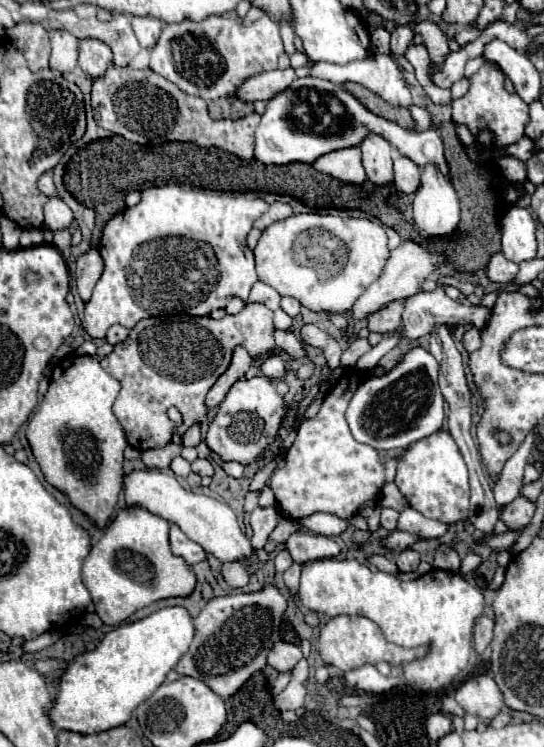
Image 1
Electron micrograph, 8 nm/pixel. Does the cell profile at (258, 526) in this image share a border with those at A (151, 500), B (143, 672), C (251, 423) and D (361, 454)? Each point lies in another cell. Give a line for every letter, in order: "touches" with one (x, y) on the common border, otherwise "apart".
A: touches (250, 541)
B: apart
C: apart
D: touches (278, 510)

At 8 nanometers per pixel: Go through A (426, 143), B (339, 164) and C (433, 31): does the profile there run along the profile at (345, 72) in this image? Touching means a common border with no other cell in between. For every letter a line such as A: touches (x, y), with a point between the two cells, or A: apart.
A: touches (320, 78)
B: apart
C: apart

